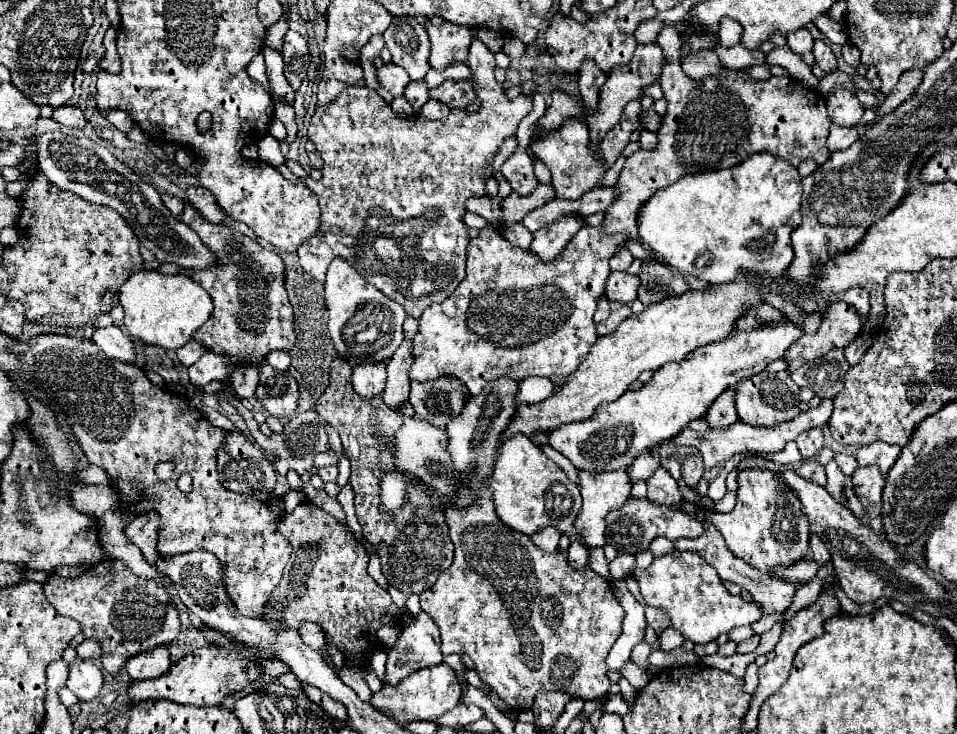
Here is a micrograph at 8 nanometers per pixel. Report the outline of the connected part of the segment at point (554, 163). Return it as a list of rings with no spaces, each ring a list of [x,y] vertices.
[[[633,100],[625,106],[625,112],[619,120],[617,126],[613,126],[605,138],[601,140],[597,150],[591,150],[591,138],[589,138],[589,128],[587,124],[579,122],[579,120],[567,120],[567,124],[563,124],[557,132],[549,134],[549,136],[539,136],[537,140],[531,142],[531,150],[547,164],[547,168],[551,170],[553,182],[551,186],[555,188],[557,198],[563,200],[577,200],[581,198],[585,192],[593,190],[599,186],[599,182],[603,180],[603,174],[615,164],[617,156],[623,152],[623,148],[629,144],[629,136],[637,130],[639,126],[639,114],[641,114],[641,100]]]

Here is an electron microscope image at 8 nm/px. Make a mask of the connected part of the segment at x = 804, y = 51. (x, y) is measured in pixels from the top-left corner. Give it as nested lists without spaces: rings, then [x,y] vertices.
[[[801,28],[793,34],[787,36],[787,46],[797,54],[801,56],[807,64],[813,64],[813,36],[809,34],[807,28]]]

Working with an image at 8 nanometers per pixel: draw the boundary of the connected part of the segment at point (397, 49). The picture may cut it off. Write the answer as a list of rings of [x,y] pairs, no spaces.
[[[397,16],[385,30],[385,46],[393,62],[407,70],[411,80],[423,80],[429,72],[429,36],[427,28],[411,16]]]

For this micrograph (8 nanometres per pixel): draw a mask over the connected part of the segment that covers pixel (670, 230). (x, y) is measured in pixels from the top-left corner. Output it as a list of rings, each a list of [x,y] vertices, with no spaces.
[[[759,152],[749,156],[743,164],[735,168],[687,174],[675,184],[657,190],[639,208],[639,238],[673,268],[685,274],[693,274],[709,284],[731,282],[739,268],[749,268],[759,274],[765,274],[765,284],[769,284],[769,280],[781,276],[793,260],[791,230],[801,222],[801,194],[803,184],[797,168],[769,152]]]

